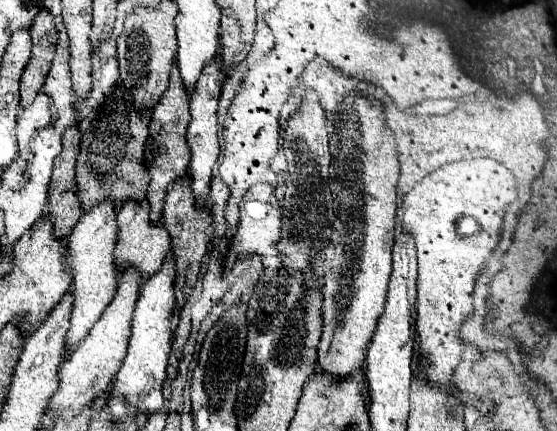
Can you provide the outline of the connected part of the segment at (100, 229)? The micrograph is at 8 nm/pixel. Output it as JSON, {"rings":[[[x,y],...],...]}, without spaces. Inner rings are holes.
{"rings":[[[110,202],[98,204],[92,212],[82,214],[80,222],[68,234],[66,256],[64,256],[64,270],[72,274],[72,282],[68,292],[72,296],[72,312],[70,312],[70,330],[66,332],[66,352],[74,352],[82,338],[90,332],[90,326],[98,322],[104,308],[116,294],[116,272],[114,272],[114,242],[116,242],[116,210]]]}

